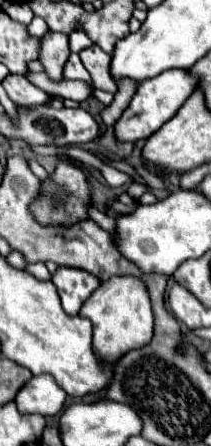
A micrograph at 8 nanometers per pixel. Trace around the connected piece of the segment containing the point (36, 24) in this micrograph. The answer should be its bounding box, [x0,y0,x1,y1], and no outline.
[27,16,50,37]

